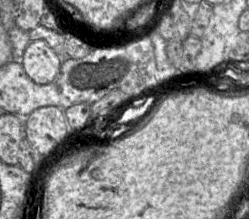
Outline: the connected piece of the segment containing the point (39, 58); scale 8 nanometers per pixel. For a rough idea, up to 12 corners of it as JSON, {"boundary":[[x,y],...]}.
{"boundary":[[31,41],[21,64],[38,85],[55,82],[60,57]]}

